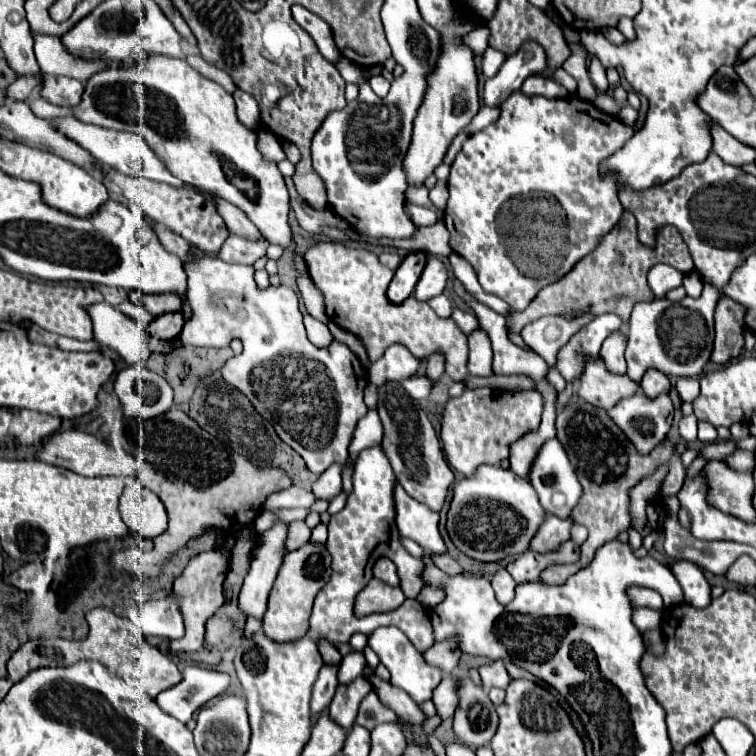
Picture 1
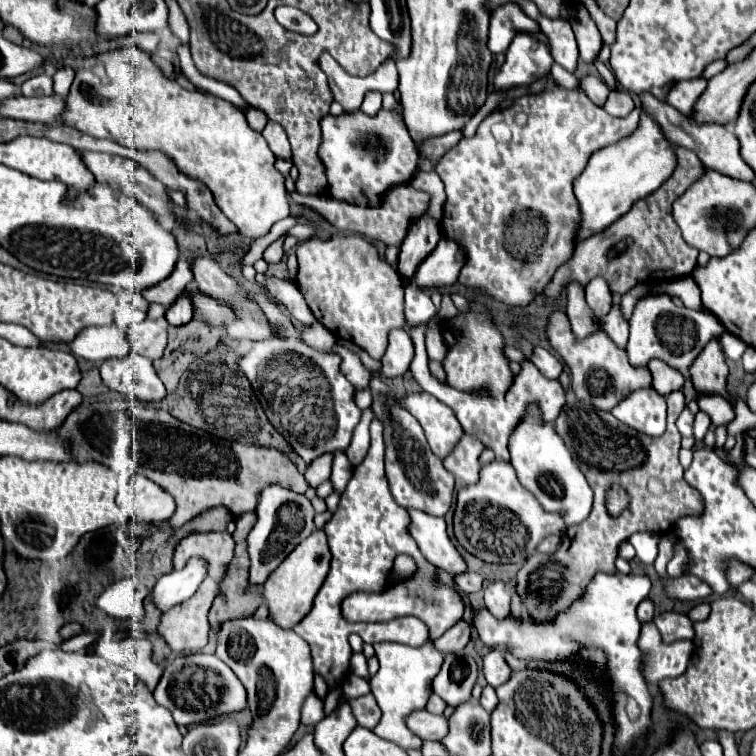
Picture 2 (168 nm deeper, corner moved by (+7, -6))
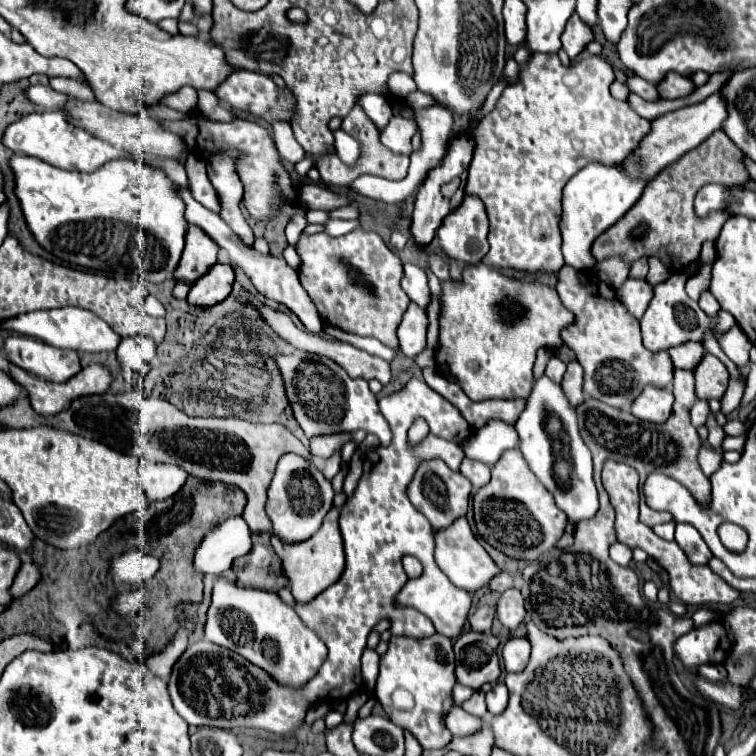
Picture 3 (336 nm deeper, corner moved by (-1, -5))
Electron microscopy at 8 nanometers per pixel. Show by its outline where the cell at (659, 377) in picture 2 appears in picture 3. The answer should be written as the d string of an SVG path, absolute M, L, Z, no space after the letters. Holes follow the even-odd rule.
M688 341L688 345L678 345L668 349L672 363L676 369L696 369L696 365L702 361L706 349L700 345L700 341Z

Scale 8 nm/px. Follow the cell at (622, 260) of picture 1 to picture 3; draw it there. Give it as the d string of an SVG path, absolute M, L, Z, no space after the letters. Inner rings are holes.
M712 133L704 143L696 149L688 151L676 163L658 173L636 201L636 205L604 231L596 241L592 255L602 261L610 255L622 255L630 263L640 259L642 255L656 255L672 273L682 273L684 265L694 263L700 255L700 247L708 239L716 239L722 225L730 219L728 211L710 213L708 217L696 217L694 197L706 183L720 183L724 187L740 187L748 183L750 175L744 165L744 153L734 147L734 143L722 133Z

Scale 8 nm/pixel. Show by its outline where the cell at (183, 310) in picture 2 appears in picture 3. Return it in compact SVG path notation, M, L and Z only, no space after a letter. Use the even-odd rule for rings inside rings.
M216 263L212 265L212 269L200 277L190 293L188 293L188 303L192 305L216 305L218 301L224 301L230 291L232 291L232 283L234 283L234 267L232 265L224 265L224 263Z

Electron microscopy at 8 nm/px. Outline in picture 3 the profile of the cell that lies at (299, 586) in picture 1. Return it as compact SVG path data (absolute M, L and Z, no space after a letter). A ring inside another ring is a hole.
M332 507L324 517L324 523L318 529L318 533L312 535L308 541L300 541L296 545L284 545L276 535L272 535L272 547L276 555L282 559L284 573L290 579L290 589L296 601L314 599L328 585L336 583L340 579L340 573L344 571L344 545L338 529L338 515L340 515L340 509Z

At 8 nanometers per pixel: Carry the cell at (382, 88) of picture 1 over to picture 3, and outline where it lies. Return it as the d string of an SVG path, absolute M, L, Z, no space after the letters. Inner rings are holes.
M362 93L358 97L358 105L364 107L364 113L370 117L370 121L378 127L384 129L392 117L392 107L386 97L376 95L376 93Z

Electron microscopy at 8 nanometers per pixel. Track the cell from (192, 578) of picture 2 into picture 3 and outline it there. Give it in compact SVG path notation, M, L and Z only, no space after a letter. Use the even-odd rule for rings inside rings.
M232 517L212 529L196 551L194 565L204 575L222 575L230 569L232 561L252 547L250 529L242 517Z

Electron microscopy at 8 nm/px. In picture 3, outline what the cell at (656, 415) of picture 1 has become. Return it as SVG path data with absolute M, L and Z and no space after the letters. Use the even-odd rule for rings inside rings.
M648 385L640 397L636 397L636 401L632 403L632 415L642 419L642 421L650 421L650 423L664 423L670 413L672 413L672 403L674 403L674 395L668 389L658 389Z

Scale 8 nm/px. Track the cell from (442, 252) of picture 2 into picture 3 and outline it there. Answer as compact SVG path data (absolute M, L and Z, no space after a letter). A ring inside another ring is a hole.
M464 197L460 209L446 217L446 225L436 235L444 253L462 263L478 265L488 253L488 215L478 197Z

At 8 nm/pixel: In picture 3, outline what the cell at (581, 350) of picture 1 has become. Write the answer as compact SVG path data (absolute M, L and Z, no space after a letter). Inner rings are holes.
M550 357L548 365L546 365L546 375L548 375L552 381L560 383L562 377L564 377L564 371L566 371L566 363L562 363L558 357Z

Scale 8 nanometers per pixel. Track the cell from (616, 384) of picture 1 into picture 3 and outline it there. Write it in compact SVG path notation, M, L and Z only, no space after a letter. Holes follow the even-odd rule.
M564 265L558 271L558 295L562 303L576 315L576 321L562 331L564 345L576 353L576 359L584 367L586 381L584 393L610 407L628 409L632 401L642 393L646 385L668 387L674 377L674 365L666 351L652 353L644 349L640 335L640 321L624 309L616 291L604 283L594 271L586 273L586 281L580 281L580 271Z

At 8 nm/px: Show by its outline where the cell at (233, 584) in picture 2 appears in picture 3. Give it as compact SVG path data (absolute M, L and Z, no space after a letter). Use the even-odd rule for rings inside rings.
M254 533L250 553L238 557L232 567L238 571L238 581L246 587L280 591L288 585L280 559L270 545L270 533Z

